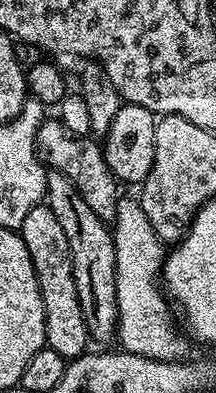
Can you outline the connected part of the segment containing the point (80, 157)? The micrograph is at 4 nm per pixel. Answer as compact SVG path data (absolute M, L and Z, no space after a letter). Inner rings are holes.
M47 118L40 125L36 134L37 154L53 171L64 174L80 190L80 198L96 210L101 220L113 222L116 218L116 205L120 199L119 181L115 180L112 170L108 170L108 162L102 153L102 145L97 139L82 139L73 136L62 125L61 119Z

